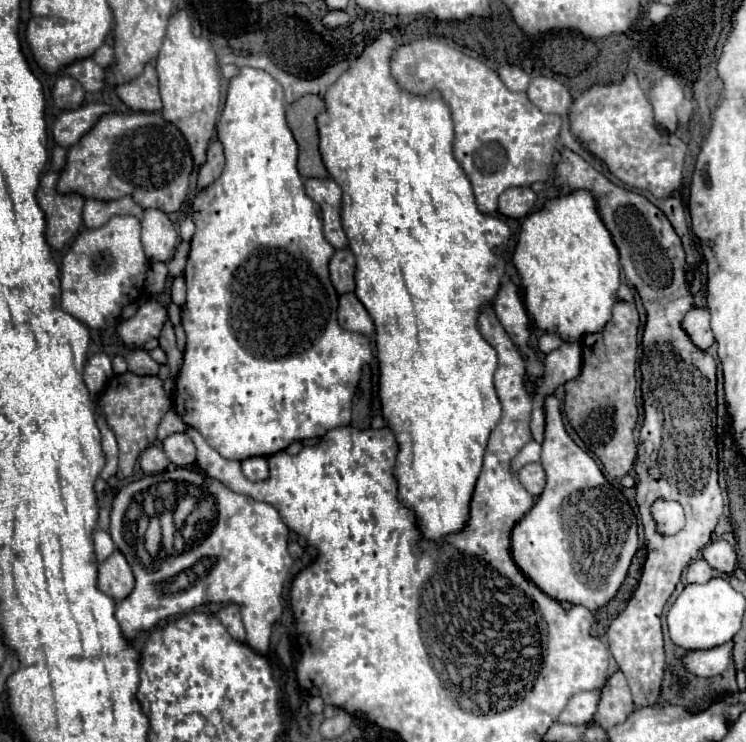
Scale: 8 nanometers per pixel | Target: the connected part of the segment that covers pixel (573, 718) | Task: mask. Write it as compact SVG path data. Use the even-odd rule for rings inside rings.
M592 691L592 693L578 693L574 695L566 709L558 715L560 723L572 723L572 725L580 725L586 723L588 719L592 719L594 711L596 711L596 703L600 699L600 691Z

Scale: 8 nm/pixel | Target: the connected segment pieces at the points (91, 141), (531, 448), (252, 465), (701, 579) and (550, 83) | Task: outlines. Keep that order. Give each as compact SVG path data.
M108 113L104 117L100 117L100 121L92 127L92 131L88 131L80 141L78 145L70 147L68 151L68 163L66 163L66 169L60 173L60 181L58 181L58 191L60 193L80 193L82 197L86 199L120 199L124 195L130 195L142 209L148 209L148 207L156 207L164 213L174 213L180 209L180 205L184 203L186 199L186 189L188 189L188 179L190 179L190 173L192 173L194 165L192 165L192 157L190 157L190 151L188 151L188 145L182 137L182 133L168 121L162 119L160 113Z
M530 441L528 445L524 445L520 449L520 453L512 459L512 469L514 471L520 471L524 465L528 463L534 463L534 461L540 461L540 445L536 441Z
M250 457L242 461L242 473L250 481L266 481L268 479L268 463L264 457Z
M696 559L688 565L688 571L686 571L688 583L708 583L712 577L714 577L714 569L704 559Z
M534 77L528 87L528 99L542 111L542 113L556 113L566 115L570 109L570 93L568 89L552 79L552 77Z

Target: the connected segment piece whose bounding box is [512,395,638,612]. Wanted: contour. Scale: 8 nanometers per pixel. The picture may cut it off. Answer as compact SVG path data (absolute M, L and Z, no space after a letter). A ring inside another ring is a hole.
M550 395L546 397L544 407L546 435L542 443L540 463L546 471L546 487L536 499L534 507L512 529L512 559L536 587L540 587L556 601L584 605L595 612L618 593L620 585L626 579L632 557L638 551L638 521L626 497L606 481L596 461L566 433L560 415L560 401Z

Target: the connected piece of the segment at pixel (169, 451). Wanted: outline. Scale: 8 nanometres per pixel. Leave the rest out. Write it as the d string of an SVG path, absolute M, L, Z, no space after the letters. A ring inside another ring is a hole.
M172 433L164 439L166 457L178 467L190 467L196 463L196 447L186 433Z

